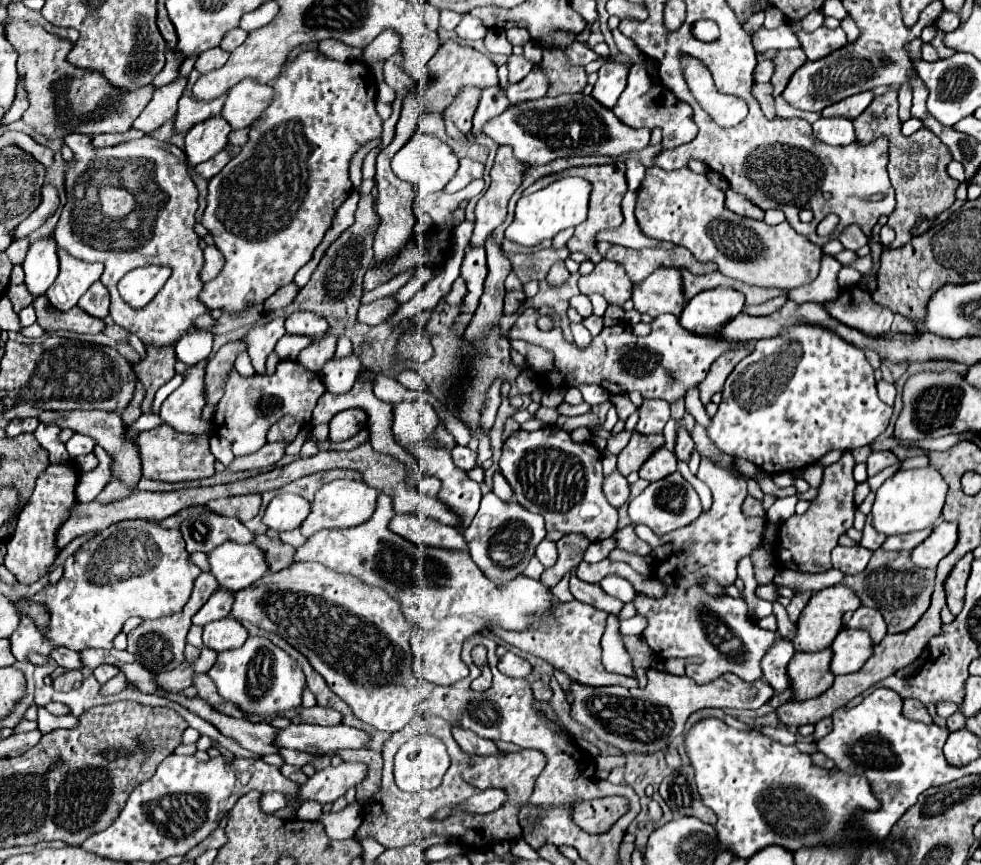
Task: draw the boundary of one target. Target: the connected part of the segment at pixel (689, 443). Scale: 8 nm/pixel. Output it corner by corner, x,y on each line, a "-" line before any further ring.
682,427
682,431
678,431
678,439
676,439
676,447
674,447
674,455
678,457
678,461
688,461
690,455
694,451
694,441
688,435
688,431

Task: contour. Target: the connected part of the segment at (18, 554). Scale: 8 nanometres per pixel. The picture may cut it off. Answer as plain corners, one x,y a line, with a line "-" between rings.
50,465
36,483
36,489
24,507
24,511
18,517
16,531
12,539
6,543
6,569
18,579
18,583
34,583
40,577
44,577
54,563
58,549
54,547
54,531
58,531
60,523
64,523
66,515
70,515
70,507
76,503
76,489
78,483
78,471
74,467
66,465

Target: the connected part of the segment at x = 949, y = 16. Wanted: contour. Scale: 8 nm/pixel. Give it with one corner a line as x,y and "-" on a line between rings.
943,12
936,21
937,27
945,33
954,31
960,25
960,17
955,12

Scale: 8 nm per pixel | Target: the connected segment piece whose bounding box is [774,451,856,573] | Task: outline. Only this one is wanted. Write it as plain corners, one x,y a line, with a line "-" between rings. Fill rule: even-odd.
846,451
840,461
824,469
824,481
820,485
820,495
810,503
810,509
804,515
792,515
778,529
776,539
776,559
782,569
794,569
802,573
822,573
832,569
830,551
838,545
838,537
852,527
854,521
854,489
856,481
852,477
854,459

